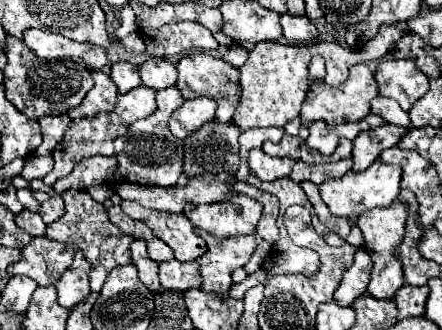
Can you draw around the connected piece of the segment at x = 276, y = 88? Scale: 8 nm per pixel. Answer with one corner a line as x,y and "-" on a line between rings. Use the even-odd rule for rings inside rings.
399,23
395,27
383,25
379,29
379,35
363,47
359,53
351,53
347,47
341,47
337,43
309,43
309,45
283,45
275,41
261,41
253,51
249,51
249,57
245,65
239,69
239,91
241,91
241,101
239,107
233,115
233,125
239,129
247,127
285,127
289,121
297,119
301,105
305,101
307,93
307,67
313,55
322,55
326,68
326,83
331,87
338,87
347,77
347,67
355,63
367,63
373,59
381,59
389,47
407,33
407,25

